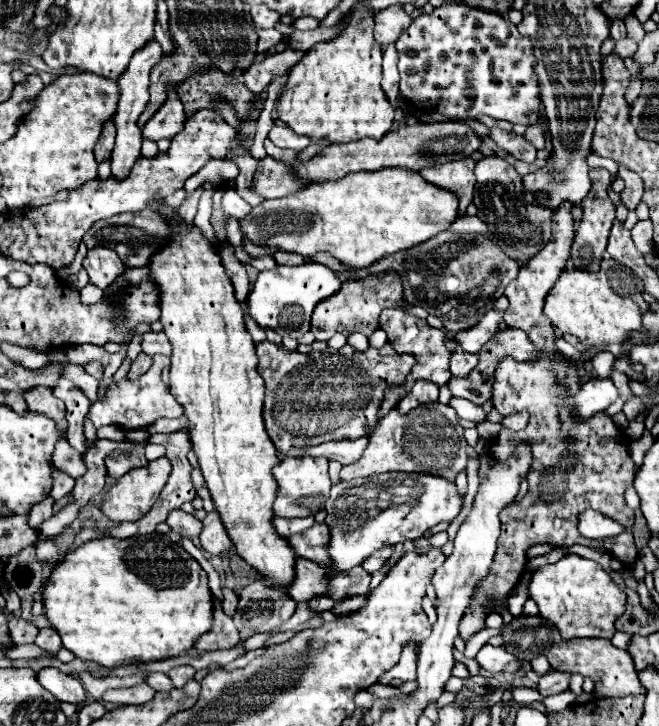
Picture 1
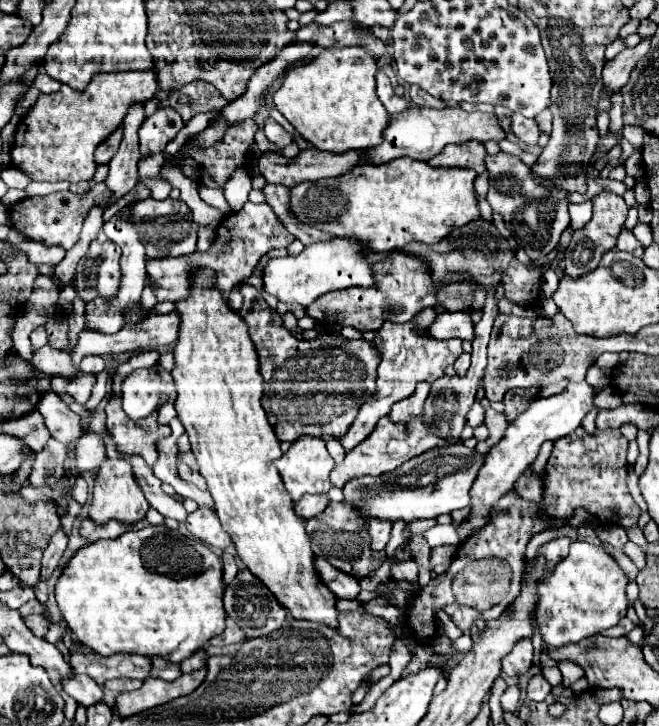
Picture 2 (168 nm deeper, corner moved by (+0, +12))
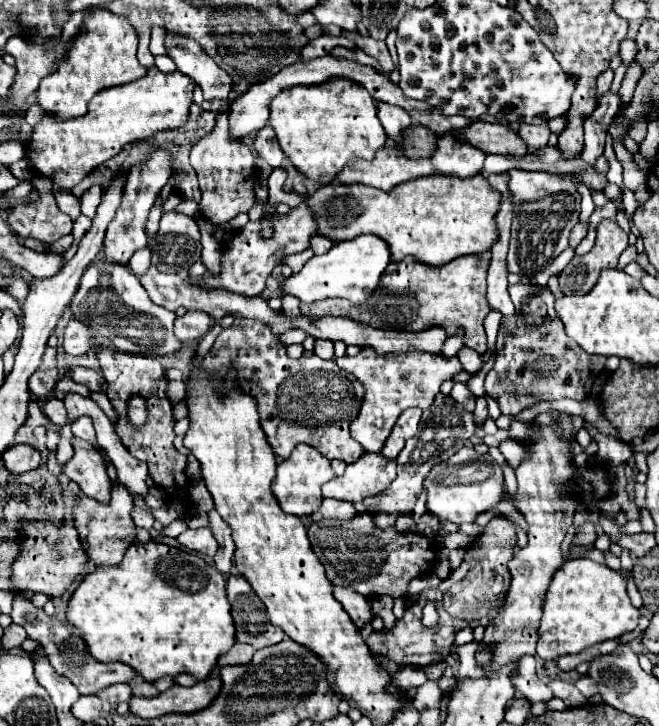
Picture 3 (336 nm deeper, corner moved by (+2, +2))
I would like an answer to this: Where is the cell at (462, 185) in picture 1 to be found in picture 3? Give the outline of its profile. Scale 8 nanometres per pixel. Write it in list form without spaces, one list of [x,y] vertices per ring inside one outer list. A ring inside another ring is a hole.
[[[446,132],[442,140],[438,140],[438,148],[432,156],[432,162],[436,170],[444,176],[458,176],[458,178],[468,178],[480,174],[484,166],[486,154],[464,142],[458,140],[452,132]]]

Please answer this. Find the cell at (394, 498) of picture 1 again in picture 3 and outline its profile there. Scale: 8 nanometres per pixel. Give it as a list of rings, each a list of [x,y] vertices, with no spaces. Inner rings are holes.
[[[498,468],[498,478],[496,474],[490,476],[484,482],[474,482],[474,484],[454,484],[454,486],[444,486],[438,480],[434,480],[432,476],[426,478],[426,490],[428,490],[428,510],[434,518],[438,520],[450,520],[456,524],[464,524],[464,522],[474,522],[478,514],[482,512],[492,512],[496,510],[496,506],[508,496],[506,494],[506,486],[504,486],[504,476],[502,470]]]

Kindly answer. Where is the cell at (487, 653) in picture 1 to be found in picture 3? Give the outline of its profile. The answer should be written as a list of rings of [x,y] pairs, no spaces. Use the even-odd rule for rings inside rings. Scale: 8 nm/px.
[[[522,656],[520,666],[512,678],[514,678],[516,690],[532,704],[550,702],[554,698],[552,690],[548,686],[544,686],[536,676],[536,659],[534,656]]]

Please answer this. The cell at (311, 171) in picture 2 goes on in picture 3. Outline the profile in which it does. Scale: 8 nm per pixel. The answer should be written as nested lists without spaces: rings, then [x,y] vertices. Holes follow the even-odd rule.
[[[388,144],[382,150],[378,150],[376,158],[372,162],[366,160],[354,160],[342,174],[338,174],[338,182],[344,184],[366,184],[380,190],[392,190],[394,186],[416,180],[422,176],[438,174],[430,162],[426,160],[410,160],[402,156],[402,152]]]

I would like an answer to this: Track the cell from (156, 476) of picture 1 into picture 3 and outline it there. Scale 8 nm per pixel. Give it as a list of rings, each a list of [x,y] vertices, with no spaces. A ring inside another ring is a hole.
[[[116,484],[112,488],[110,504],[100,504],[90,498],[84,498],[82,506],[74,510],[74,526],[80,534],[82,548],[90,562],[94,562],[96,566],[114,566],[122,560],[124,552],[134,542],[134,534],[136,534],[136,526],[130,516],[132,508],[134,508],[134,502],[130,492],[122,484]]]

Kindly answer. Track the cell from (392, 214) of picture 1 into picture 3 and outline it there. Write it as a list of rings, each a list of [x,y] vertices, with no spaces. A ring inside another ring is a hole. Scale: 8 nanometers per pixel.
[[[426,176],[418,180],[404,182],[402,186],[394,186],[394,190],[384,192],[372,186],[362,184],[324,184],[314,194],[308,196],[308,206],[312,206],[318,222],[320,236],[334,240],[352,240],[360,234],[380,236],[392,252],[392,260],[400,262],[406,256],[414,256],[422,264],[440,266],[454,258],[466,254],[482,254],[492,248],[498,240],[498,228],[494,216],[500,210],[500,192],[494,190],[486,178],[470,176],[470,178],[454,178],[454,176]]]

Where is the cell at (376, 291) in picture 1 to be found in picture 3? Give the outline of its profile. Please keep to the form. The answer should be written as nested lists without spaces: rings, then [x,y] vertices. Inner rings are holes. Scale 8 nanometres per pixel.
[[[474,254],[462,256],[446,266],[420,266],[420,262],[404,260],[392,262],[382,278],[382,284],[376,292],[368,298],[366,304],[354,306],[346,300],[326,300],[326,302],[312,302],[300,304],[302,314],[308,316],[350,316],[360,322],[370,322],[378,328],[398,328],[408,332],[420,332],[430,326],[440,326],[446,330],[448,336],[456,336],[458,330],[464,330],[462,344],[470,346],[472,350],[484,354],[488,350],[486,334],[482,320],[490,312],[486,302],[486,272],[490,266],[490,256]]]

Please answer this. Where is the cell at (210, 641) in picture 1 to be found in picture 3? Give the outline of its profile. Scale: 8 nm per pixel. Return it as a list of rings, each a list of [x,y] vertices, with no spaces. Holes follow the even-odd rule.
[[[234,644],[234,648],[218,660],[218,666],[234,666],[234,664],[250,664],[254,656],[254,648],[246,644]]]

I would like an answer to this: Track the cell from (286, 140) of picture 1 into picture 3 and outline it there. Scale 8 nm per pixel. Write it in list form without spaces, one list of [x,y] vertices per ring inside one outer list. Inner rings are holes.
[[[264,126],[258,134],[256,134],[256,140],[254,140],[254,150],[258,152],[258,156],[262,156],[266,160],[268,166],[272,168],[278,168],[280,162],[284,160],[284,154],[278,146],[278,140],[276,140],[276,134],[270,126]]]

